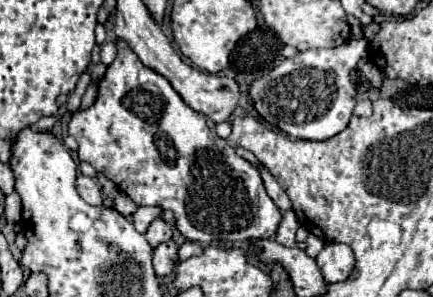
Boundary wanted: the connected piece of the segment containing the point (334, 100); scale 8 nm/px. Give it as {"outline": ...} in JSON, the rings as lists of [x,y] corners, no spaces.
{"outline":[[[347,40],[339,48],[311,48],[305,52],[299,52],[293,58],[283,60],[279,66],[275,66],[271,72],[263,74],[261,78],[253,80],[249,88],[249,96],[253,100],[253,108],[257,114],[267,122],[277,126],[281,132],[289,134],[295,140],[329,140],[337,136],[341,130],[347,128],[349,118],[355,108],[355,84],[351,82],[351,72],[357,68],[357,62],[367,56],[367,40]]]}

